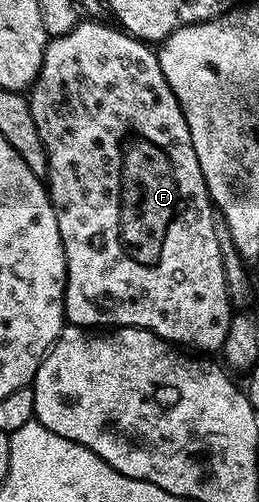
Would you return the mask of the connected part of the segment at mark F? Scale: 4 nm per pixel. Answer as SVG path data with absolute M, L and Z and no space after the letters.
M100 19L81 20L80 24L74 27L74 31L70 31L61 37L53 37L49 40L48 46L46 47L46 55L42 59L42 67L38 71L35 81L32 82L26 93L28 106L30 107L30 115L34 115L34 127L38 127L38 135L42 135L42 143L46 147L46 155L48 156L46 188L48 190L48 197L52 201L52 206L54 207L54 215L58 219L58 235L62 239L64 258L66 259L64 320L69 325L79 325L81 327L100 327L96 325L108 325L104 327L123 327L129 325L130 327L138 327L139 329L148 329L151 333L157 333L162 340L170 341L177 347L187 347L192 351L204 351L200 349L223 350L226 331L230 331L230 323L234 316L234 306L232 302L228 300L228 292L226 291L226 271L224 270L224 264L222 263L222 251L218 251L218 235L216 234L216 222L218 217L214 212L212 196L209 195L208 188L206 187L206 179L202 175L202 167L198 163L198 155L194 155L194 143L190 139L190 127L186 123L186 115L182 115L182 107L178 103L174 91L170 91L170 83L166 83L166 75L162 75L160 58L154 52L153 46L140 41L136 37L130 36L115 24L110 23L110 25L103 25L102 22L96 20Z

